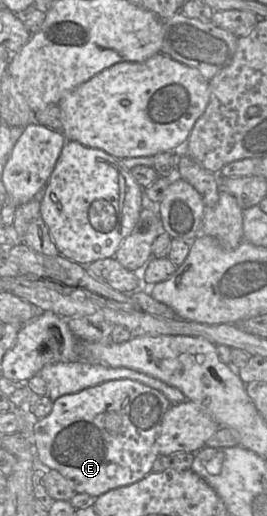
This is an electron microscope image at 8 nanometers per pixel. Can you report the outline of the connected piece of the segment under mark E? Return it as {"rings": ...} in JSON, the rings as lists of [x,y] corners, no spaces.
{"rings":[[[130,379],[110,380],[75,394],[61,396],[53,402],[51,413],[42,419],[38,419],[34,425],[33,445],[35,446],[37,461],[39,465],[45,469],[58,471],[70,482],[76,493],[87,494],[94,498],[112,489],[131,485],[152,472],[153,464],[160,455],[157,451],[157,438],[160,434],[164,417],[172,405],[173,404],[159,391]]]}

